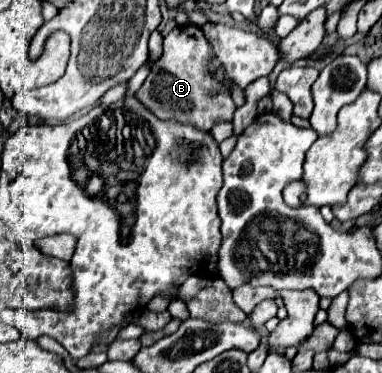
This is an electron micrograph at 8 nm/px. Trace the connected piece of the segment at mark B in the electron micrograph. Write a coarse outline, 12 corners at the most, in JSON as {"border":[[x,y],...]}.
{"border":[[196,25],[174,27],[136,91],[160,119],[210,131],[236,105]]}

